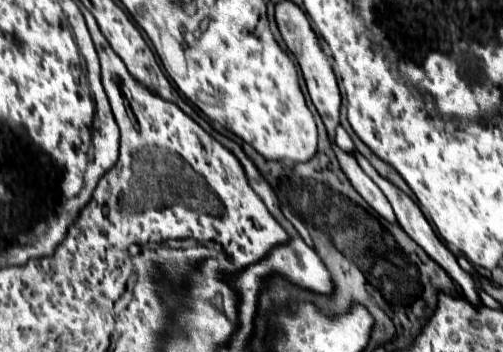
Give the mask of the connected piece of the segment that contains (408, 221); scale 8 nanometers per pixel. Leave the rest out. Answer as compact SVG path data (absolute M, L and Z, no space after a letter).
M358 151L354 153L354 157L356 157L358 165L362 167L362 171L364 171L364 173L366 173L366 175L368 175L368 177L382 189L382 193L386 195L386 199L390 201L390 205L392 205L392 209L394 209L394 213L396 213L398 225L408 233L408 237L412 237L412 239L414 239L414 241L416 241L416 243L418 243L418 245L420 245L420 247L422 247L422 249L424 249L424 251L426 251L426 253L428 253L428 255L430 255L430 257L432 257L432 259L434 259L434 261L436 261L436 263L438 263L438 265L440 265L440 267L442 267L442 269L444 269L444 271L446 271L458 285L460 285L460 287L462 287L462 291L464 291L464 295L466 295L466 299L468 299L470 303L480 305L480 299L478 299L478 293L476 293L476 287L478 287L478 285L476 285L474 277L472 277L470 273L466 273L466 271L456 263L456 257L442 245L442 241L436 237L434 229L430 227L430 223L428 223L426 217L422 215L420 207L418 207L418 205L416 205L404 191L400 191L400 189L398 189L396 185L392 185L388 179L384 179L382 175L378 175L378 171L376 171L376 169L374 169L374 167L372 167L372 165L370 165Z

